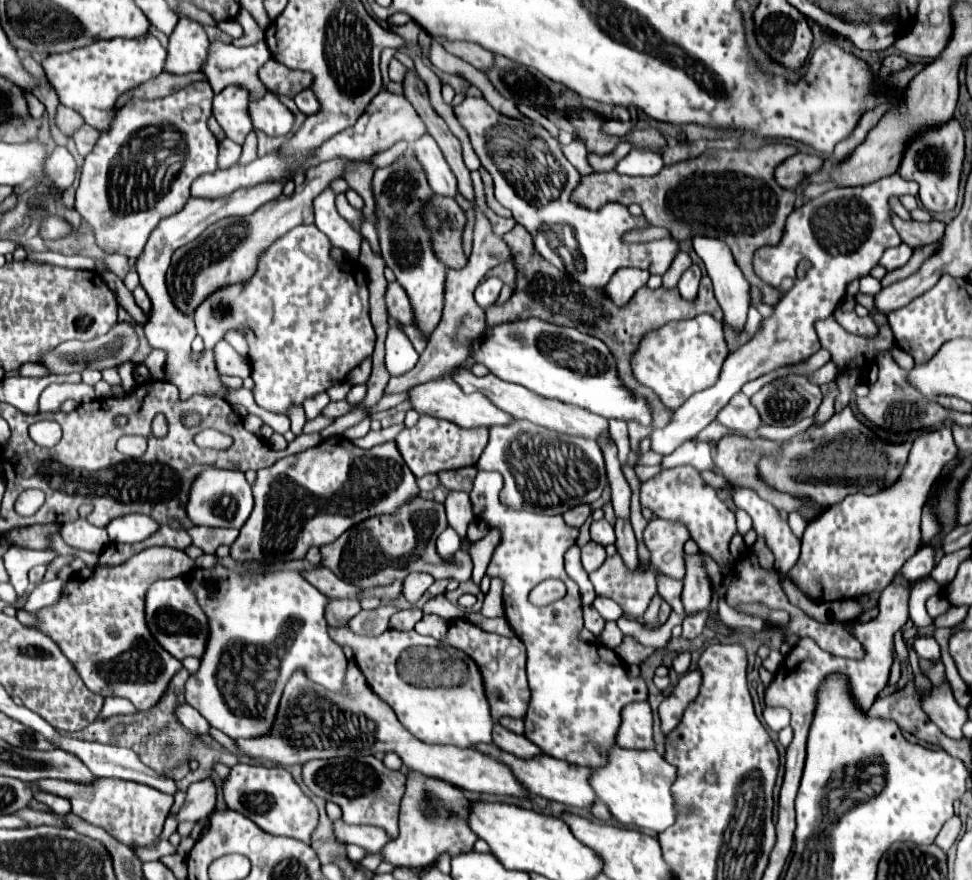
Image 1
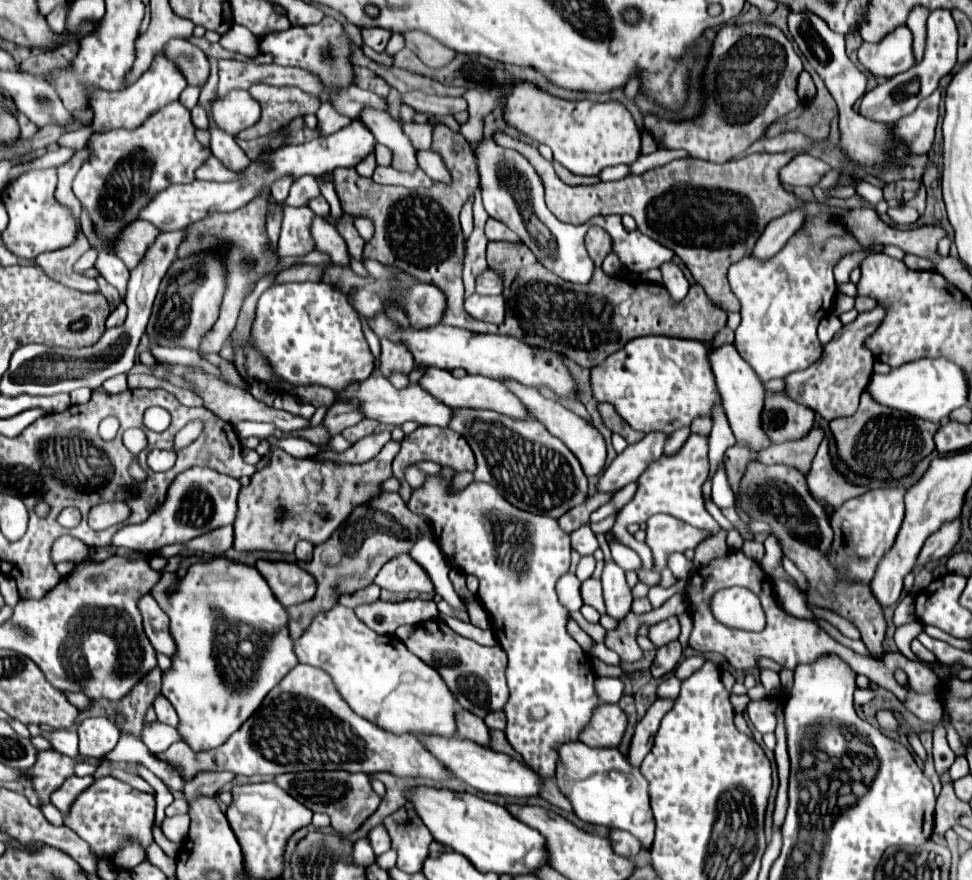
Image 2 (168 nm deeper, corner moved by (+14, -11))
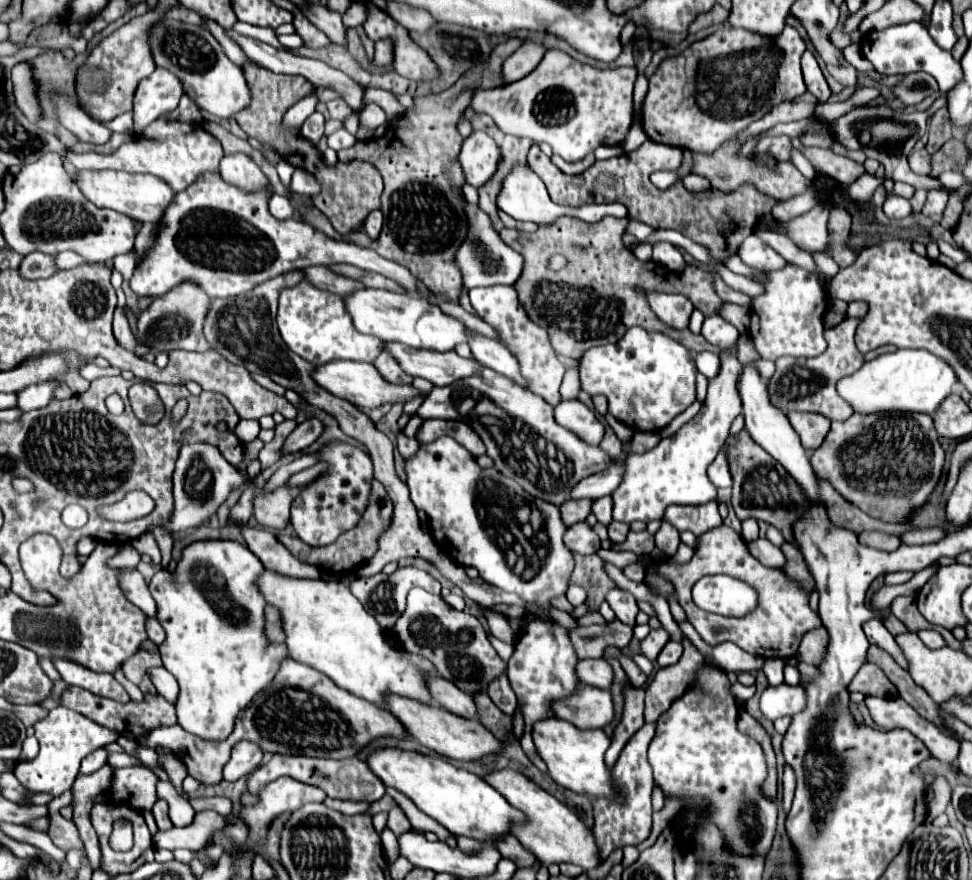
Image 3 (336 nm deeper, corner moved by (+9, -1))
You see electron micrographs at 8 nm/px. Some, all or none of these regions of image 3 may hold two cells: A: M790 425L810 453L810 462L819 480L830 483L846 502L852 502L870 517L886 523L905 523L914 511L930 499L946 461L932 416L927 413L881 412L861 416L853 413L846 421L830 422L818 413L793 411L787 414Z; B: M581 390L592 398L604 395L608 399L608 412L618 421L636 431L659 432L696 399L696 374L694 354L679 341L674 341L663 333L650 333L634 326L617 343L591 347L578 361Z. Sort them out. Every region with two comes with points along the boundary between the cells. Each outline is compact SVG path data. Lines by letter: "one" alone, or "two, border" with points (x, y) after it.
A: two, border (831, 422), (825, 438), (810, 453)
B: one

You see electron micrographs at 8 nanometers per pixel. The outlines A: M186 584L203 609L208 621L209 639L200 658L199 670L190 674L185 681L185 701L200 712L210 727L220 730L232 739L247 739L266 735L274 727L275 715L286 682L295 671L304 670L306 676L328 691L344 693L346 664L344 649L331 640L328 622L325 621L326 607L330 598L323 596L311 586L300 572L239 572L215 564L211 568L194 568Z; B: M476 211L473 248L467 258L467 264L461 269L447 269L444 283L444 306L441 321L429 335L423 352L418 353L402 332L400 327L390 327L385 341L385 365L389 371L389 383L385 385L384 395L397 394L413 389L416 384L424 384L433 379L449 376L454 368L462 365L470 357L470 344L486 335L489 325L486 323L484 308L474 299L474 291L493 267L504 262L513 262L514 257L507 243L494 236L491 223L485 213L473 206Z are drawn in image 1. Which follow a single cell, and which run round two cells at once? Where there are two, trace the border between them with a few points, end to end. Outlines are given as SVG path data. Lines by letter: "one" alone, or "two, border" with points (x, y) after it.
A: one
B: two, border (420, 353), (413, 367), (401, 375), (390, 377)

